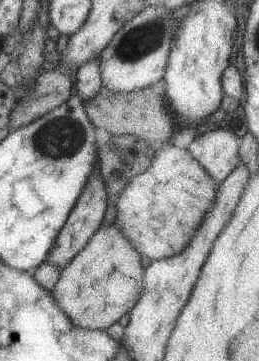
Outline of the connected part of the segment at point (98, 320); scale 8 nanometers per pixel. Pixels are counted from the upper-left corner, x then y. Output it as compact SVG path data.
M117 220L103 222L85 248L59 270L60 277L52 295L75 325L106 331L137 304L140 292L144 290L142 262L142 254L123 234Z

